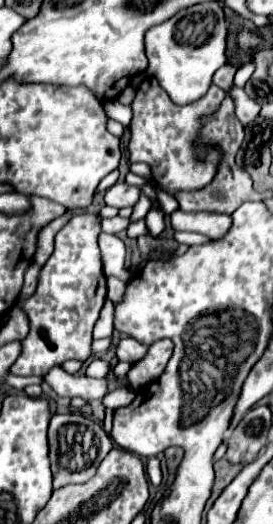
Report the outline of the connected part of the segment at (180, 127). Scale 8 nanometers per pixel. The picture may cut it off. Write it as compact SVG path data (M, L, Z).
M147 77L137 87L137 97L133 101L133 121L131 121L131 141L129 141L129 153L131 161L143 161L151 167L155 181L167 191L191 191L205 187L217 169L219 153L213 149L209 151L205 161L197 161L193 151L193 139L197 137L197 131L201 127L201 117L215 113L219 103L223 101L225 91L217 85L211 85L207 95L189 103L189 105L175 105L169 95L165 95L165 89L157 83L157 79Z

